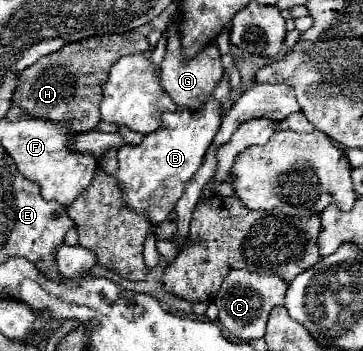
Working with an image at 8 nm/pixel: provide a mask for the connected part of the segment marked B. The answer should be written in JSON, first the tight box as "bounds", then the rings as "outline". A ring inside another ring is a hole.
{"bounds":[115,95,223,223],"outline":[[[211,95],[197,111],[179,109],[177,113],[163,113],[159,131],[145,135],[139,145],[123,145],[119,149],[119,171],[115,177],[123,187],[127,207],[149,215],[151,223],[163,223],[183,195],[185,183],[203,165],[205,151],[221,129],[221,119],[223,107]]]}

